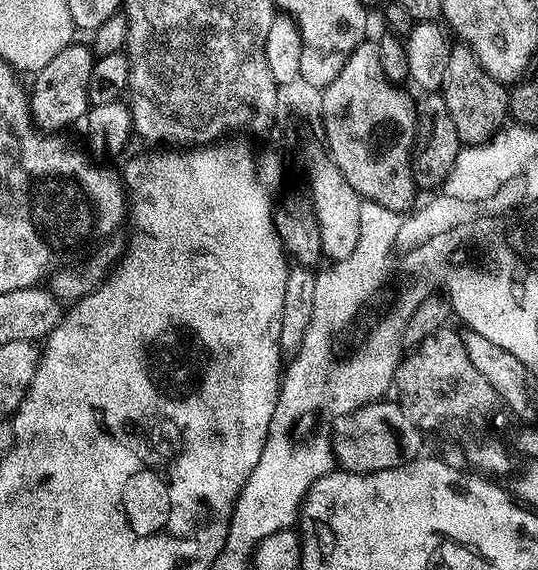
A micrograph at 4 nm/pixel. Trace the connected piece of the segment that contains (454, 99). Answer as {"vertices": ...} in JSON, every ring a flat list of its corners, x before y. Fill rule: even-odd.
{"vertices":[[457,43,452,46,443,96,447,111,459,131,462,146,483,145,506,128,511,117,509,94,510,90,506,86,496,81,491,75,487,75,487,71,483,71,479,59,475,59,475,55,469,50,468,45]]}

